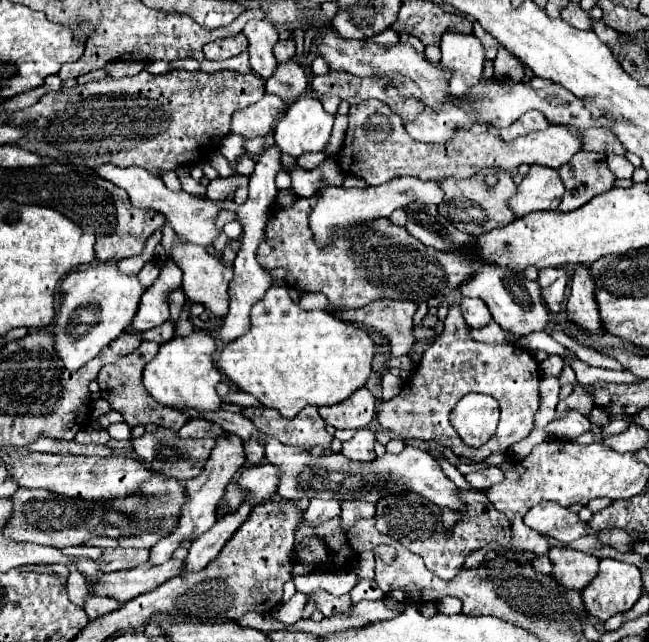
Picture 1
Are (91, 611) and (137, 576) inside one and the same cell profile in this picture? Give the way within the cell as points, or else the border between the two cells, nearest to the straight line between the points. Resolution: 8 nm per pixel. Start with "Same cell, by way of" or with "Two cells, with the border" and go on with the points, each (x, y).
Two cells, with the border (91, 592), (95, 593), (96, 595), (114, 598), (121, 604)

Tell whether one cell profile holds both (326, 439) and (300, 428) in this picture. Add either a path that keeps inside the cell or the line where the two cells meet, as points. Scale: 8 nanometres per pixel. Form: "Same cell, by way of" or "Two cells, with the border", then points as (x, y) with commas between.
Same cell, by way of (307, 428), (301, 425)

